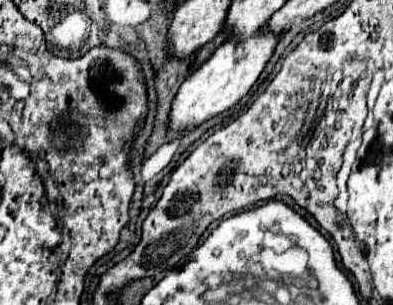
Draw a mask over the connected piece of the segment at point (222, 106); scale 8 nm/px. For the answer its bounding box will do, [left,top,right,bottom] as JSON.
[168,32,278,132]

